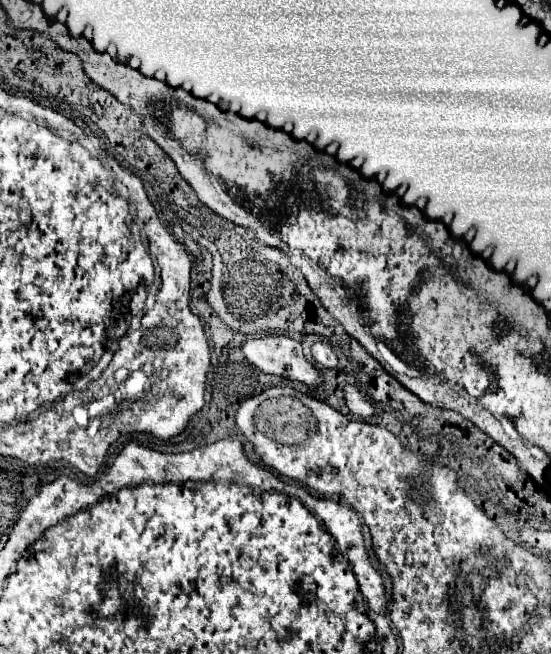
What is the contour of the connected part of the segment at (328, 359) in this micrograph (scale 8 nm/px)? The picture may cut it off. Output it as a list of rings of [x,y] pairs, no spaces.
[[[316,341],[312,345],[312,355],[314,355],[314,361],[322,367],[336,367],[338,365],[338,357],[332,351],[330,343],[326,343],[326,341]]]

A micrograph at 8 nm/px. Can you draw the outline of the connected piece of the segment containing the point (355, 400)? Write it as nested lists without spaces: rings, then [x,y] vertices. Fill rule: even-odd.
[[[344,385],[344,399],[346,399],[350,413],[356,415],[358,419],[368,419],[374,415],[372,403],[366,401],[366,397],[358,391],[356,385]]]

